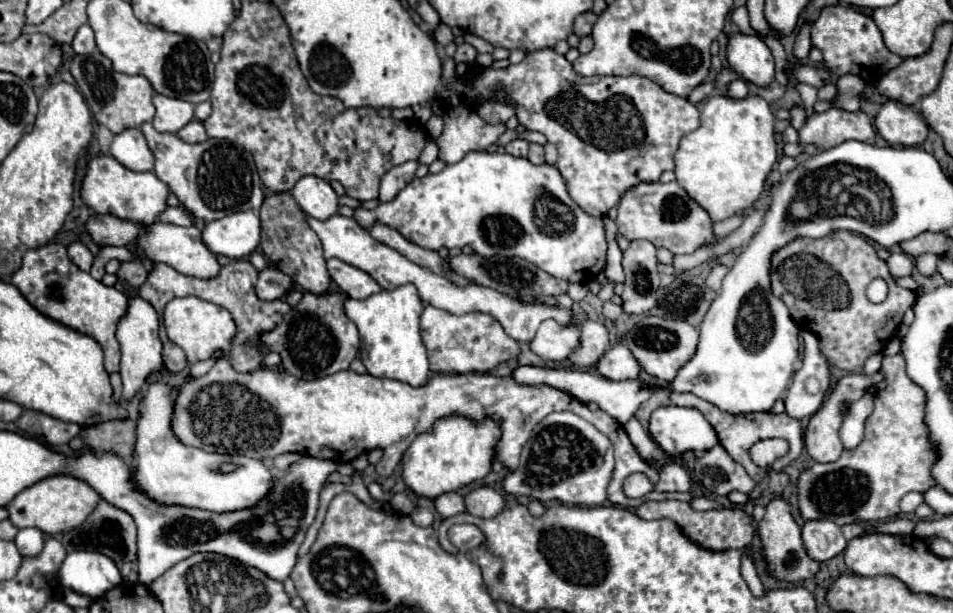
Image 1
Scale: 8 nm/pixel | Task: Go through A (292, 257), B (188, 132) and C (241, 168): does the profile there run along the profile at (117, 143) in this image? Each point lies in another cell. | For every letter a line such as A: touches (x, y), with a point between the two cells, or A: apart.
A: apart
B: apart
C: touches (148, 146)

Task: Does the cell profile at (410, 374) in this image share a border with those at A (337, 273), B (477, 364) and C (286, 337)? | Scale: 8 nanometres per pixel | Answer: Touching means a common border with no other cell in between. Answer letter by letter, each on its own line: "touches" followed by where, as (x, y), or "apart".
A: touches (362, 299)
B: touches (423, 342)
C: touches (353, 322)

